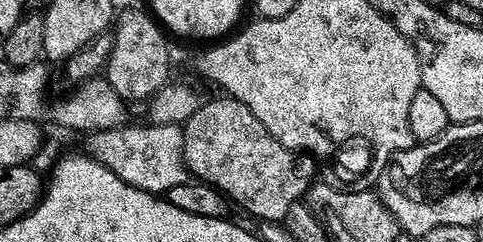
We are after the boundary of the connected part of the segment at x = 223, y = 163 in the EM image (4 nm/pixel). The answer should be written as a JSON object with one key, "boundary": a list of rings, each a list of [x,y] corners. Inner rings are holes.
{"boundary":[[[221,96],[222,98],[214,98],[211,102],[203,101],[199,105],[198,111],[187,120],[182,126],[182,159],[186,162],[187,171],[197,181],[206,182],[210,186],[214,186],[217,190],[221,190],[227,198],[230,199],[231,203],[235,207],[243,206],[248,213],[254,218],[263,218],[261,221],[266,224],[278,224],[283,221],[282,217],[289,212],[294,206],[294,201],[301,199],[305,195],[308,189],[308,181],[302,175],[302,170],[298,167],[295,151],[284,148],[284,144],[280,144],[280,140],[276,140],[276,136],[272,136],[272,132],[268,132],[260,120],[256,120],[256,116],[252,116],[252,112],[248,112],[248,108],[244,104],[240,104],[236,99],[229,96]]]}

